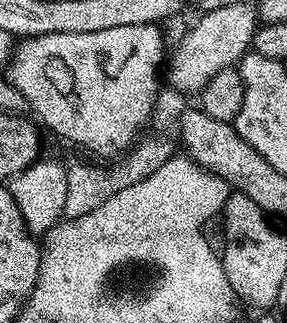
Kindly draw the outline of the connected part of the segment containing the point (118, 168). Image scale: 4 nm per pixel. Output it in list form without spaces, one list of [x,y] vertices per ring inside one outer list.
[[[168,86],[159,89],[150,119],[151,130],[152,128],[154,130],[148,139],[145,140],[144,138],[143,141],[137,141],[129,152],[117,158],[110,165],[96,162],[90,162],[94,164],[84,162],[70,164],[66,169],[67,184],[63,217],[68,220],[75,220],[85,216],[85,214],[90,214],[113,194],[131,186],[136,186],[137,183],[148,178],[153,171],[158,170],[160,166],[164,166],[165,162],[172,160],[177,153],[175,150],[178,150],[180,140],[177,134],[177,124],[188,110],[188,103],[186,104],[185,100],[187,99],[183,93]]]

